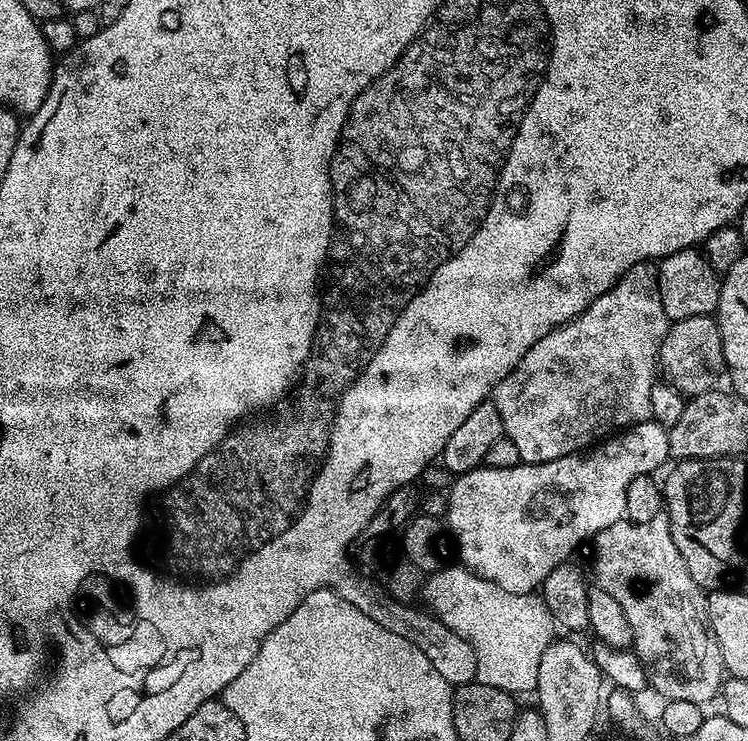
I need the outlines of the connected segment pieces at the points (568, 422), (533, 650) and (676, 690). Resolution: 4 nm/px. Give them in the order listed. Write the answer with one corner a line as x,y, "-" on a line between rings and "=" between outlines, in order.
643,260
620,277
606,294
590,302
585,312
534,342
514,371
498,382
494,393
504,427
503,435
514,442
521,461
541,464
570,456
573,452
583,452
609,434
653,419
651,390
658,381
660,347
669,327
670,321
666,310
662,310
658,290
657,265
=
463,565
442,566
431,573
424,582
424,596
428,598
427,605
438,616
443,624
454,632
466,638
477,660
477,676
479,683
494,685
504,692
521,694
520,692
533,693
537,686
540,659
544,650
555,639
556,623
546,606
544,599
537,593
513,594
508,590
502,590
492,581
478,576
469,571
=
667,515
650,522
634,522
627,518
606,526
594,538
596,544
595,583
616,599
632,627
631,647
648,669
648,683
664,700
683,700
708,706
721,695
726,671
716,639
710,635
706,619
706,596
690,574
681,545
672,537
672,526

